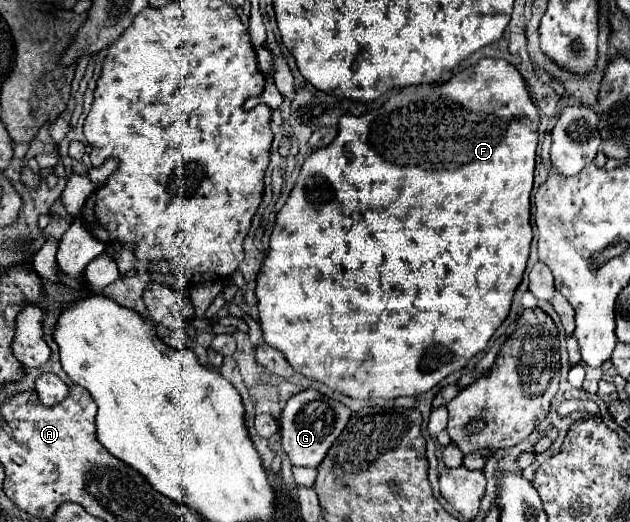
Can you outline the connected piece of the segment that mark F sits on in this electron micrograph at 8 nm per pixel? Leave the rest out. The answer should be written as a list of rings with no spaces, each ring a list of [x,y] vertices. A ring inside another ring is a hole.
[[[481,59],[475,67],[455,73],[441,87],[427,87],[427,91],[413,93],[403,91],[401,95],[393,95],[377,111],[361,117],[343,115],[339,119],[337,137],[331,145],[317,149],[307,157],[287,203],[277,215],[269,253],[257,277],[255,291],[259,299],[259,325],[265,329],[265,343],[281,351],[297,373],[353,399],[413,397],[429,391],[447,375],[459,371],[459,357],[469,361],[483,351],[491,335],[509,315],[513,293],[527,267],[533,239],[529,195],[533,189],[537,125],[539,109],[533,105],[519,71],[505,59]]]

